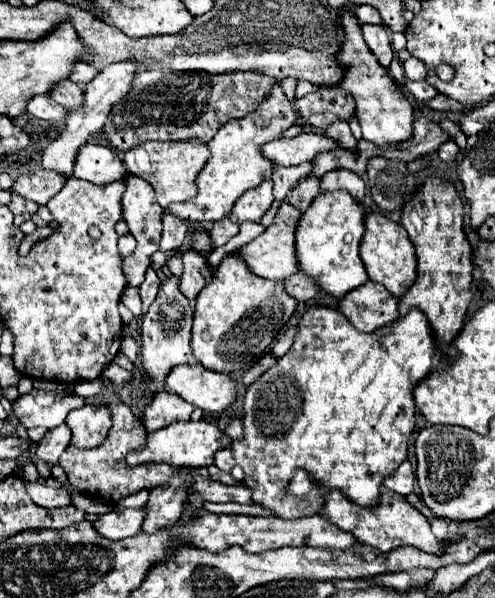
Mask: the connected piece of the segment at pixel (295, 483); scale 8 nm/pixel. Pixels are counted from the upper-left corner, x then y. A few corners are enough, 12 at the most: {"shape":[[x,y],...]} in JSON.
{"shape":[[304,471],[292,479],[288,491],[292,495],[304,495],[304,491],[312,489],[312,481]]}

